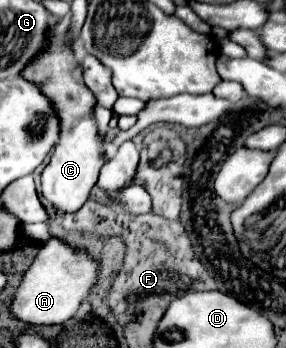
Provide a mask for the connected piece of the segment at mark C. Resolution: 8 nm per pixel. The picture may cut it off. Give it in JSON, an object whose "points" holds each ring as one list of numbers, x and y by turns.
{"points":[[54,32,50,38,50,46,40,56,36,56,36,60,32,60,32,64,28,64,22,72,26,80,42,84,44,94,52,98,56,112,60,116,60,128,62,128,60,140,54,148,48,166,42,172,42,196,56,208,60,216,74,214,84,206,90,190,98,180,98,172,104,164,102,136,98,136,92,116,92,108,96,100,84,84,74,80,76,68,78,68,78,60,74,58,72,48,64,44,64,34]]}

